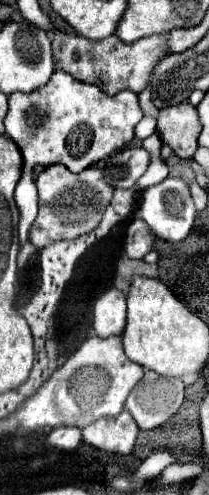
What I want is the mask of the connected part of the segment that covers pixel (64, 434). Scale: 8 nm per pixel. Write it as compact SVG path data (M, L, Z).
M54 428L46 438L46 444L58 450L74 450L80 442L82 432L78 428Z

